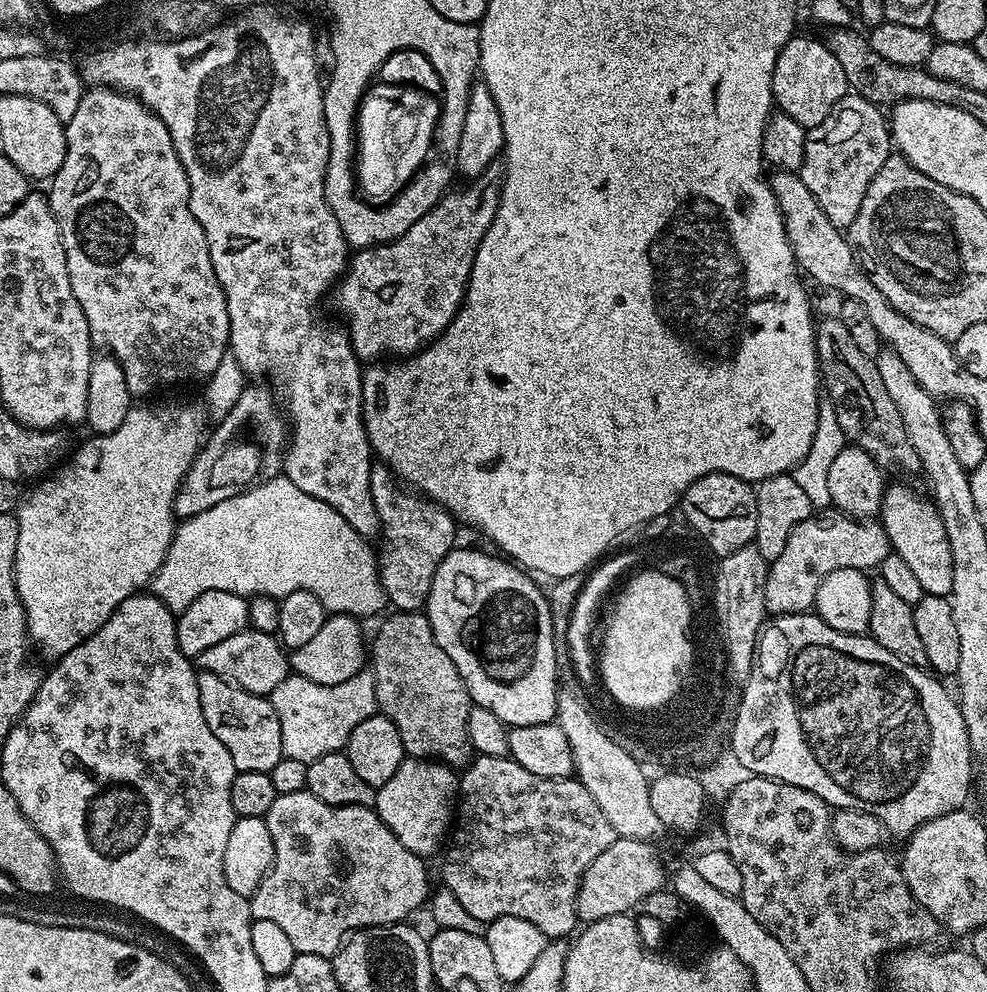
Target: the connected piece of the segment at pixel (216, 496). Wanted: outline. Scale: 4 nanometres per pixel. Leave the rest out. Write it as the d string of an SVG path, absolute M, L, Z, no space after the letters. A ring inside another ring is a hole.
M263 387L244 388L234 408L215 425L212 437L210 432L203 441L190 470L180 479L174 509L177 517L202 514L202 510L210 510L210 506L218 506L218 502L226 502L226 498L234 498L255 484L281 475L290 428L278 407L277 397L269 387Z

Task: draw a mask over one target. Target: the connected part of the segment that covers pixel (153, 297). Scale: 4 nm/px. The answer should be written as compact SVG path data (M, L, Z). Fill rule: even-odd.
M92 86L85 91L82 102L78 102L74 118L65 123L64 133L68 143L66 158L55 176L51 177L52 189L47 189L46 195L62 234L70 286L74 290L74 298L78 298L78 306L82 306L82 314L86 314L93 345L100 347L101 344L104 347L101 349L106 350L107 355L114 357L122 366L122 374L126 374L126 386L134 398L148 398L155 388L164 388L167 384L184 384L187 380L207 382L223 356L230 352L230 314L226 310L224 291L214 274L214 262L210 262L210 246L206 242L206 234L202 226L198 226L190 210L190 182L174 150L174 142L170 142L170 130L166 130L162 121L135 96L117 92L115 88Z

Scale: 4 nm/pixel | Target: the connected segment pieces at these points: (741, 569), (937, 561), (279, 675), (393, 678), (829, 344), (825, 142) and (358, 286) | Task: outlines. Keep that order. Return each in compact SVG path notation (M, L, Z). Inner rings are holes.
M755 543L742 546L742 550L734 550L734 554L719 557L718 566L714 568L714 587L716 601L725 619L725 636L733 647L733 668L740 673L750 674L756 659L756 641L760 639L760 630L766 623L764 611L764 587L768 577L769 561L758 554Z
M889 483L884 490L884 504L880 507L879 523L884 526L891 551L918 578L922 590L929 596L952 594L952 559L950 542L946 538L946 526L936 512L936 506L927 495L919 496L912 488L904 484Z
M254 627L243 628L238 634L230 634L222 642L202 650L194 657L194 664L200 672L209 672L218 678L237 684L255 696L271 697L272 691L290 675L289 653L273 634L259 632Z
M393 611L391 615L379 621L376 641L370 644L370 671L376 677L377 709L398 726L402 746L409 757L427 758L456 770L463 769L474 756L468 733L468 719L474 705L458 674L458 666L438 646L423 611Z
M839 318L819 321L816 324L816 357L820 363L820 378L823 391L826 393L827 403L834 406L834 414L838 414L838 426L842 426L845 441L851 442L855 447L866 450L866 454L873 456L881 469L894 468L900 472L920 472L918 454L910 446L906 438L906 426L902 426L902 414L898 414L898 406L890 398L882 383L882 374L878 374L878 366L873 357L862 354L852 335L842 326Z
M849 94L837 102L823 122L807 129L806 158L802 158L798 174L826 218L838 229L846 230L858 218L870 182L884 169L886 158L893 151L890 124L885 113L883 116L880 112L883 111L866 98Z
M493 166L487 168L481 176L471 177L465 184L468 184L465 188L460 188L457 192L454 192L455 190L449 191L441 197L440 201L433 206L431 212L428 212L418 222L414 222L414 226L410 226L410 230L406 230L404 236L398 237L397 240L391 240L388 244L377 244L371 248L359 249L359 251L351 257L344 275L340 277L338 283L335 285L334 297L336 296L336 304L340 307L341 314L348 319L346 328L350 333L352 348L355 350L356 355L360 357L361 361L379 361L376 359L378 359L379 356L386 355L387 352L393 352L393 354L396 355L393 357L396 358L415 356L416 353L421 351L425 346L437 340L450 326L450 322L453 318L456 317L456 311L460 309L464 301L464 292L468 289L468 275L474 264L476 251L482 242L482 238L486 234L486 230L490 228L494 220L494 214L496 213L498 202L500 201L500 191L504 185L504 173L499 167Z

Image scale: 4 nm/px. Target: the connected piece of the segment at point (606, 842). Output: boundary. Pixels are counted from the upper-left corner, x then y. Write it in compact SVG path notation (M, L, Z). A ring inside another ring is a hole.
M477 755L463 769L458 780L458 803L454 809L454 827L450 832L452 849L444 856L444 881L442 884L443 887L448 888L454 898L458 898L462 902L463 909L467 910L471 917L478 918L483 922L497 920L503 916L526 918L526 922L534 922L534 926L538 926L538 930L542 930L544 936L568 938L564 936L570 935L569 937L571 937L578 928L576 899L578 898L578 886L582 882L582 874L590 866L590 862L594 862L594 858L598 858L598 854L602 854L602 850L610 847L617 838L614 828L610 826L610 818L606 818L606 814L598 806L598 802L594 802L590 790L586 790L586 786L582 786L580 780L567 776L538 778L538 774L530 774L530 770L518 766L518 762L514 762L508 756L490 758L489 756Z

